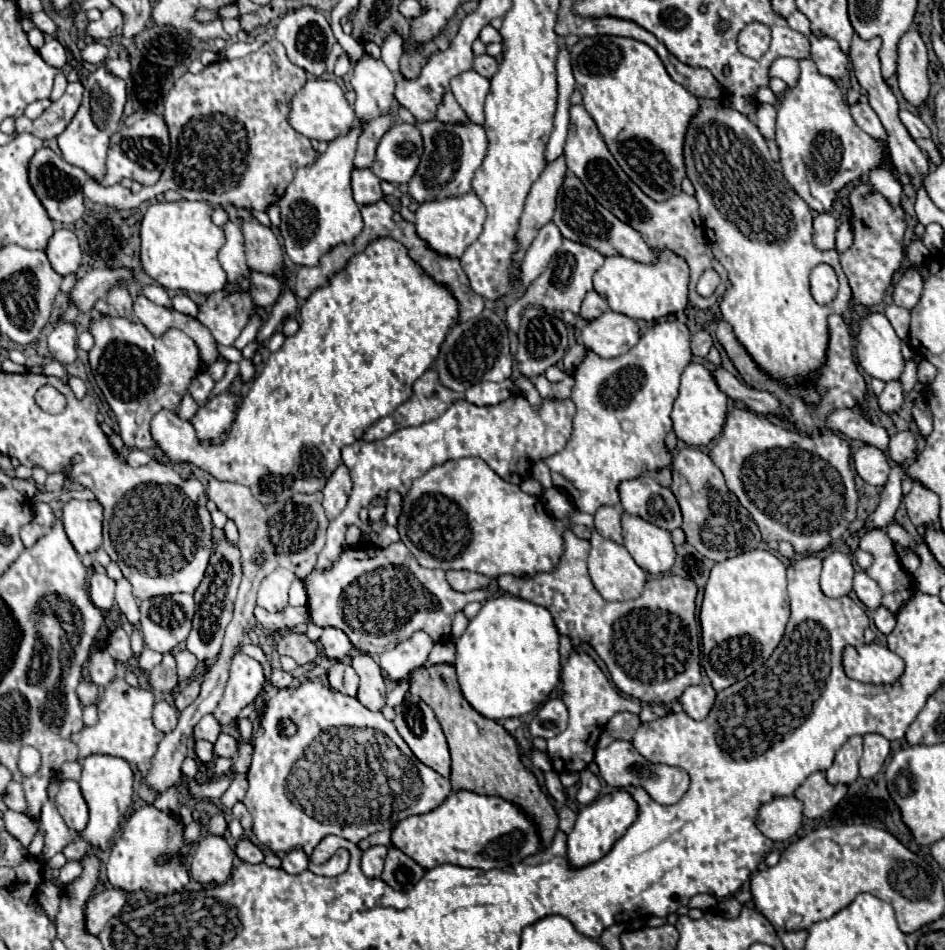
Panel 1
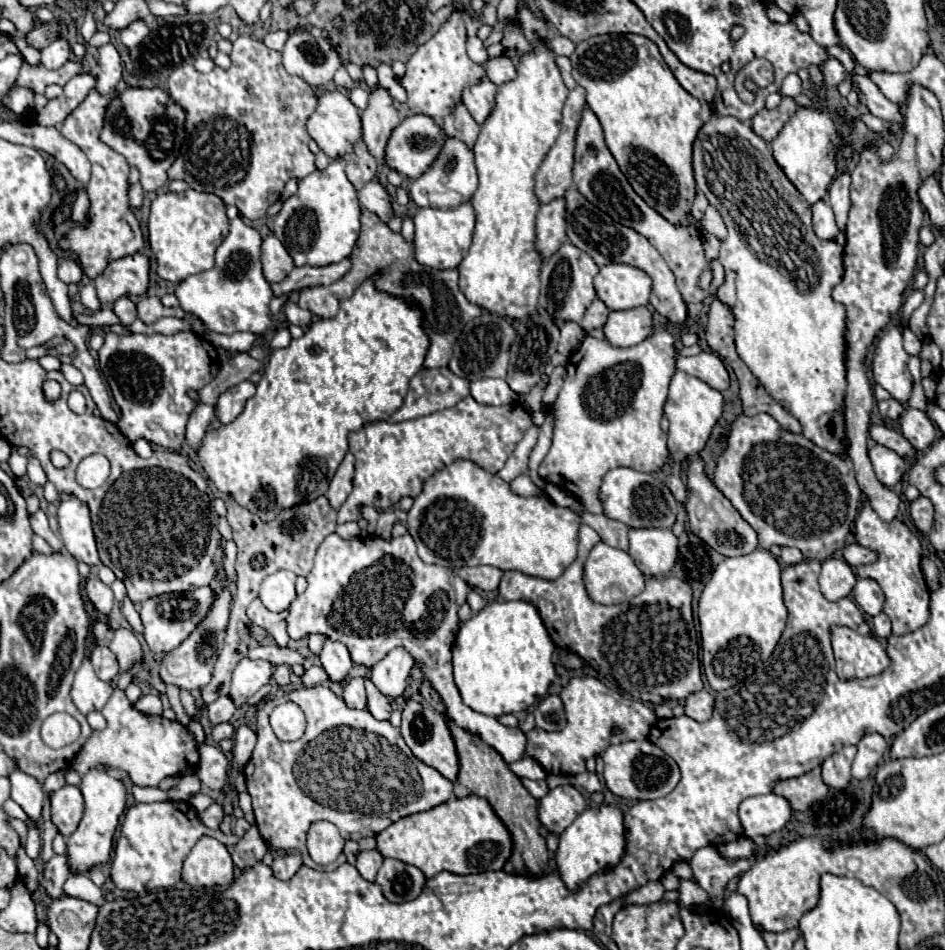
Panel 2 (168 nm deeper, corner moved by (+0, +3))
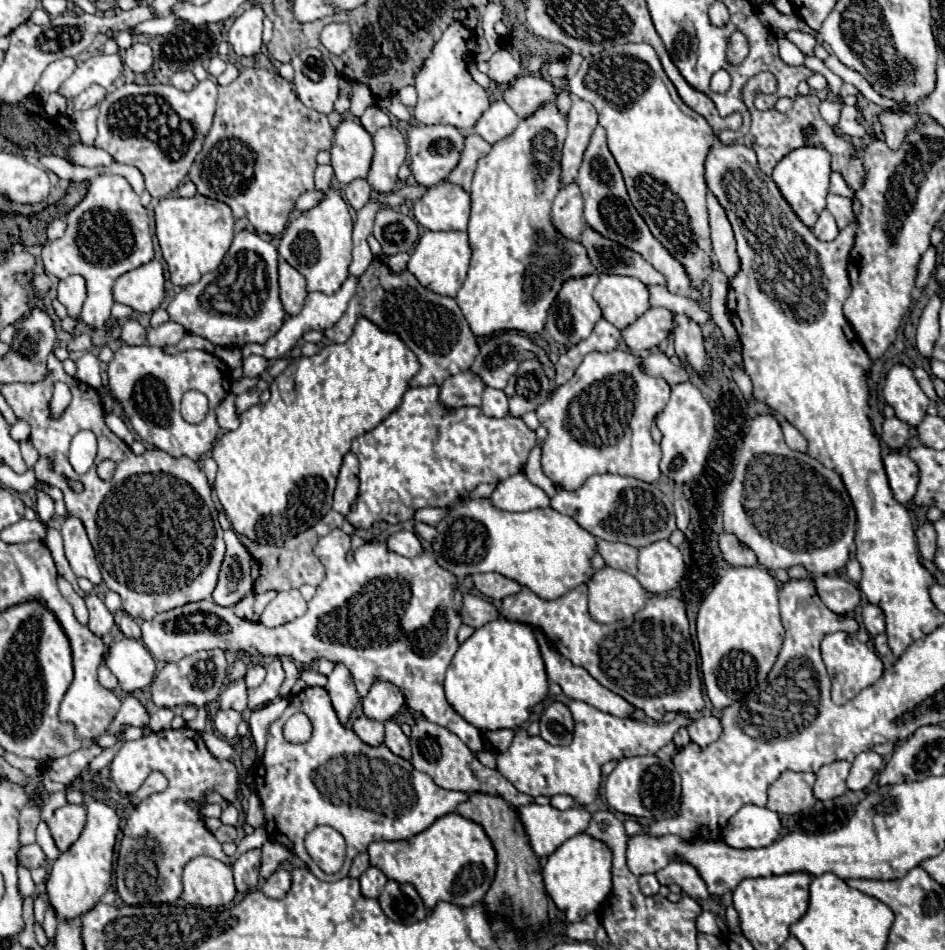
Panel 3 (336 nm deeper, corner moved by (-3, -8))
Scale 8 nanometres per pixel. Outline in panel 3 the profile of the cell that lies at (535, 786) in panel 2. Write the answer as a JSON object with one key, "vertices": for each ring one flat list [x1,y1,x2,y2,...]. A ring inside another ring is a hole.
{"vertices":[[425,718,417,720,417,724,413,726,413,732,411,732,411,748,413,748,413,758,411,758,413,768,429,774,433,778,433,782,445,790,461,790,467,794,485,792,491,796,501,796,503,800,509,800,509,804,513,804,513,806,525,806,525,804,533,802,531,796,517,792,513,788,513,784,509,784,509,780,505,780,497,770,489,770,483,764,479,764,479,760,473,756,473,752,453,732,449,732,447,728,441,728,439,724,433,724],[491,776,497,778,495,786,489,784]]}

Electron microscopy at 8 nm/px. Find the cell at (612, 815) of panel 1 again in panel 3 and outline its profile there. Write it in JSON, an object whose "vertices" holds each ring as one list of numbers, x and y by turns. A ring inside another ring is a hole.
{"vertices":[[577,834,547,858,541,876,547,896,565,914,567,922,579,922,591,910,597,910,611,892,611,850,589,834]]}

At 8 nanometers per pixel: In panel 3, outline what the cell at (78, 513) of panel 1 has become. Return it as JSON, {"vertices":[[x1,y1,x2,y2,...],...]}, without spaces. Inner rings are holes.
{"vertices":[[67,516,61,526,61,534,65,542,65,558,69,560,71,570,77,576,87,578,95,586,101,584,101,572,95,560,95,552,93,552,93,546,89,544,89,538,85,534,81,520,77,520,75,516]]}

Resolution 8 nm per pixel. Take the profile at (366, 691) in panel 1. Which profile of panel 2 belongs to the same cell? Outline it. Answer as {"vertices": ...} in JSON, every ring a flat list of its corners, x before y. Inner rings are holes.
{"vertices":[[364,677,364,683,366,683,366,695,368,695,368,711,380,719,380,721,386,721,390,717,390,701,384,693,378,693,378,689,374,689,374,683,370,681,370,677]]}

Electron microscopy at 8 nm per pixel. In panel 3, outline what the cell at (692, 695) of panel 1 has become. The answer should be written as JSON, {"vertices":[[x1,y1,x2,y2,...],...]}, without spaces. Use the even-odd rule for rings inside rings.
{"vertices":[[701,716,687,728,691,742,697,746,709,746,721,736,721,722,715,716]]}

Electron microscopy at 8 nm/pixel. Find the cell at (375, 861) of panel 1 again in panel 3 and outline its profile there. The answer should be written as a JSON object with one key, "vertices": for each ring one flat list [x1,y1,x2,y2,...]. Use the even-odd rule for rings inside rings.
{"vertices":[[371,866,361,874,359,882,361,882,361,894,365,898,377,898,381,888,387,884,387,876,379,868]]}

